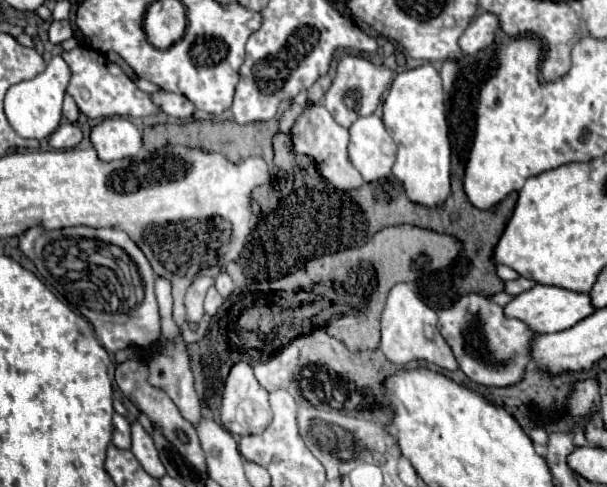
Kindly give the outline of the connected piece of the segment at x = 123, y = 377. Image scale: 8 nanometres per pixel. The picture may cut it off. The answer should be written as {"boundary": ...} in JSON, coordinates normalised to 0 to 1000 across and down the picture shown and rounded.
{"boundary":[[[209,737],[209,741],[203,741],[203,745],[193,745],[189,782],[193,782],[199,807],[203,807],[232,848],[239,848],[249,869],[255,869],[255,873],[265,881],[269,897],[272,897],[282,914],[288,914],[292,926],[295,926],[325,967],[341,967],[338,934],[334,934],[334,926],[331,926],[331,914],[328,914],[321,877],[318,877],[308,860],[301,860],[301,852],[295,848],[292,832],[275,815],[272,803],[245,791],[245,778],[242,778],[242,774],[245,774],[245,754],[242,754],[242,745],[232,741],[232,737]]]}

